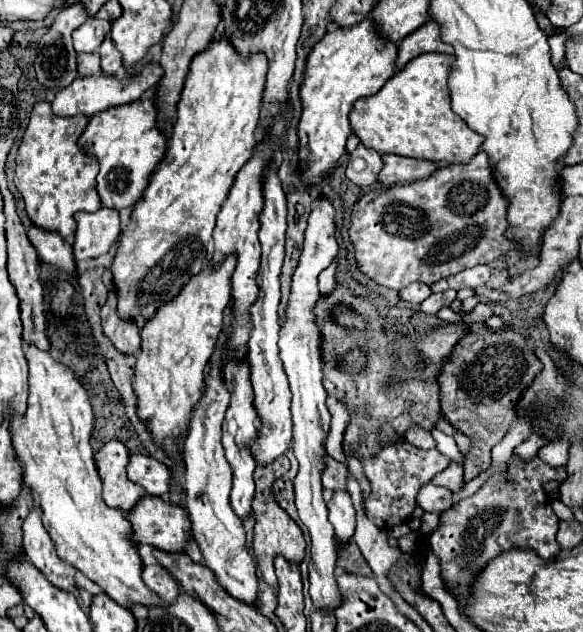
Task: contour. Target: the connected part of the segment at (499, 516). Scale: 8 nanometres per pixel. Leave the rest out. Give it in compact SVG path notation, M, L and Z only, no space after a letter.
M513 454L471 498L465 498L449 512L443 512L441 528L429 538L429 548L441 560L443 582L455 594L465 598L469 596L469 586L481 568L485 568L491 558L513 546L531 548L545 560L557 556L561 550L555 540L557 516L551 508L549 496L543 490L543 484L549 480L561 483L565 476L565 468L553 468L539 456L527 462Z

